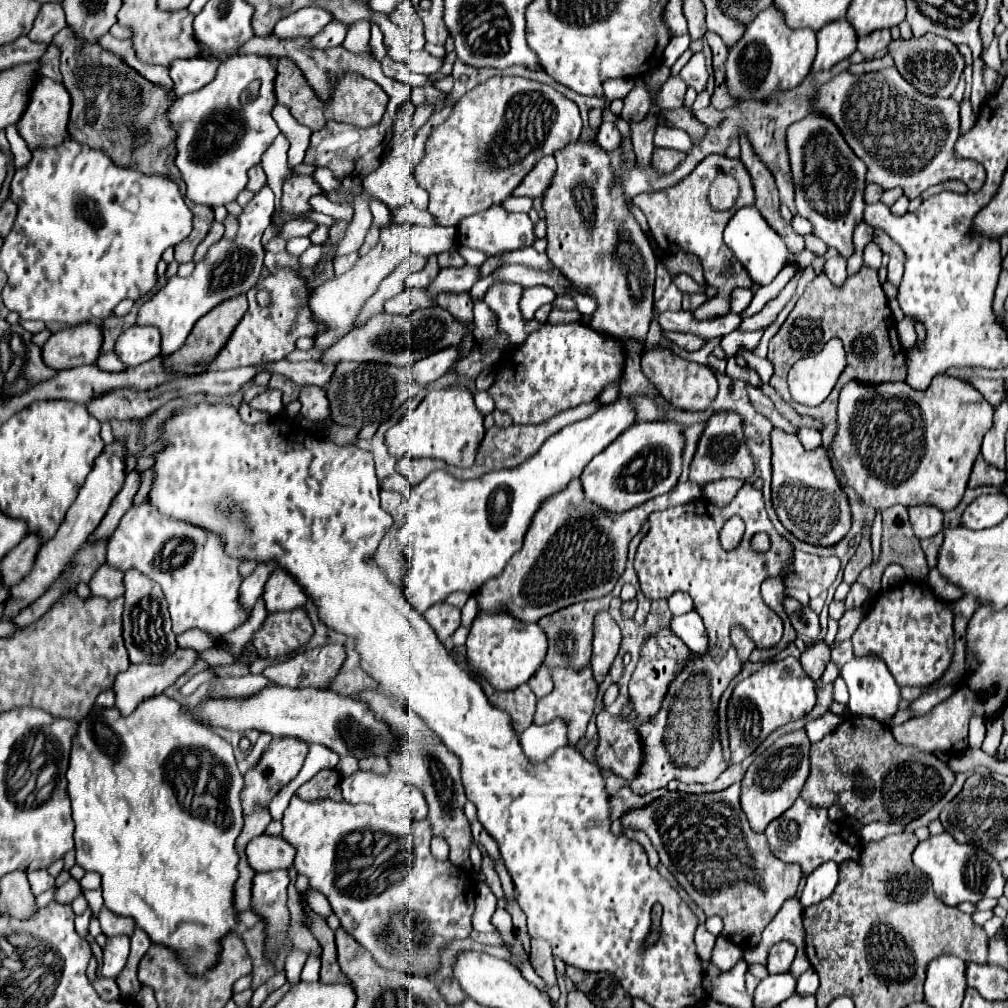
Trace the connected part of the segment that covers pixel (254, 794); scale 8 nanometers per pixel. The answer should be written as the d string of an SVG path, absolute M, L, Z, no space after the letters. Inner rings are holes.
M273 738L267 752L263 754L263 758L259 760L257 766L249 768L247 774L245 774L245 788L241 792L241 802L243 802L243 812L249 814L253 812L253 806L255 804L261 804L261 806L267 806L273 796L285 786L289 784L297 772L301 770L303 762L305 762L305 756L309 752L309 746L303 742L303 740L295 740L295 738Z

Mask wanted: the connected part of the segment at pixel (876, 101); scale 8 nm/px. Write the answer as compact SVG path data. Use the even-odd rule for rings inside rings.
M895 66L861 76L853 76L847 70L833 76L811 98L811 112L825 114L833 124L837 124L851 150L865 162L867 184L877 184L883 190L899 186L903 188L903 196L913 200L929 186L947 180L961 180L969 188L969 192L977 192L985 182L985 168L979 162L955 156L955 140L959 138L959 104L953 98L921 94L901 78Z

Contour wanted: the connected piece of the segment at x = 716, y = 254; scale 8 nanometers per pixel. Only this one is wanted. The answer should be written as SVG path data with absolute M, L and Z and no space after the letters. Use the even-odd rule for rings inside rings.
M711 154L705 160L701 160L697 164L697 168L687 178L683 178L679 184L675 184L675 188L665 188L665 190L657 190L657 192L643 192L631 200L645 214L649 230L651 230L655 242L659 244L659 248L667 254L673 254L677 250L695 254L703 264L707 284L715 286L719 290L717 298L705 302L703 308L695 310L695 320L709 320L715 316L729 314L731 292L735 288L751 288L753 286L747 270L739 264L739 260L735 260L735 254L723 242L723 230L727 226L727 220L733 216L733 210L721 214L721 212L715 212L707 202L709 184L713 182L713 178L719 170L729 172L729 174L737 174L741 196L739 196L737 206L733 210L739 210L745 206L755 206L755 190L751 188L751 176L749 176L747 168L743 166L743 162L739 158L729 160L723 154L721 156Z

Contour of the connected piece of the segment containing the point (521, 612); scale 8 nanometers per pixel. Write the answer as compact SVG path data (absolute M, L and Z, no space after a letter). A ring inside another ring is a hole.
M579 478L571 480L563 492L549 496L539 506L531 520L531 528L525 534L521 550L509 560L507 568L495 578L483 584L475 594L481 612L507 612L523 622L539 622L543 616L567 608L571 604L607 596L627 564L627 550L631 538L641 530L647 516L655 510L665 510L679 504L697 500L701 490L691 480L679 482L671 492L657 496L627 512L607 512L597 504L591 504L583 496ZM573 538L577 546L573 552Z

